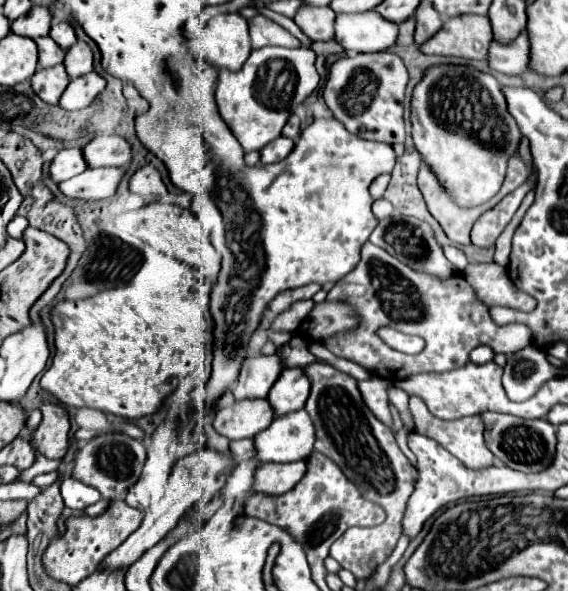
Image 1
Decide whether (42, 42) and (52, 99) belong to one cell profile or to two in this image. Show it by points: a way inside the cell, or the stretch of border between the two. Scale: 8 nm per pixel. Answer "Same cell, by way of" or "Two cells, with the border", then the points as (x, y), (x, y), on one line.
Two cells, with the border (38, 68), (48, 69), (54, 67), (55, 65), (63, 64)

